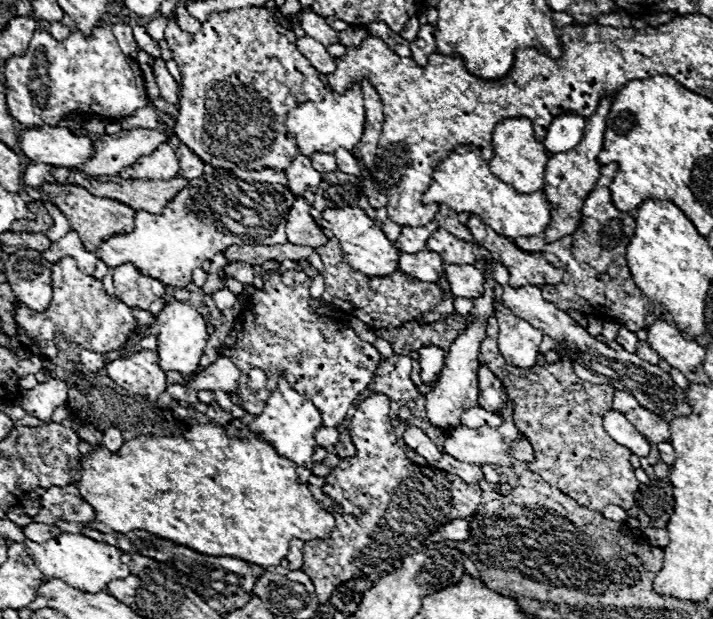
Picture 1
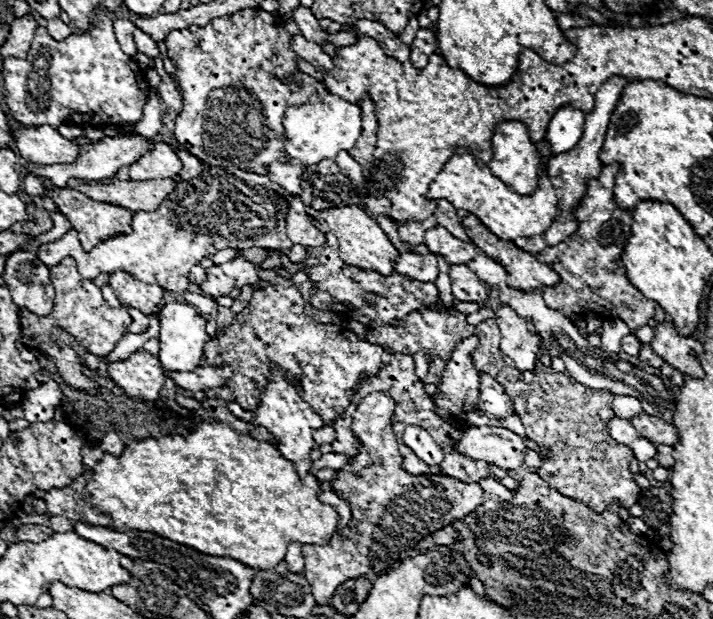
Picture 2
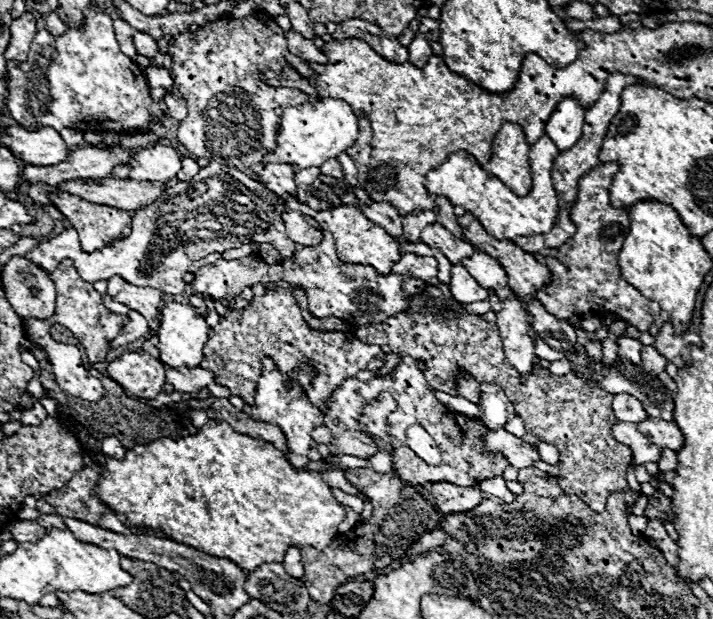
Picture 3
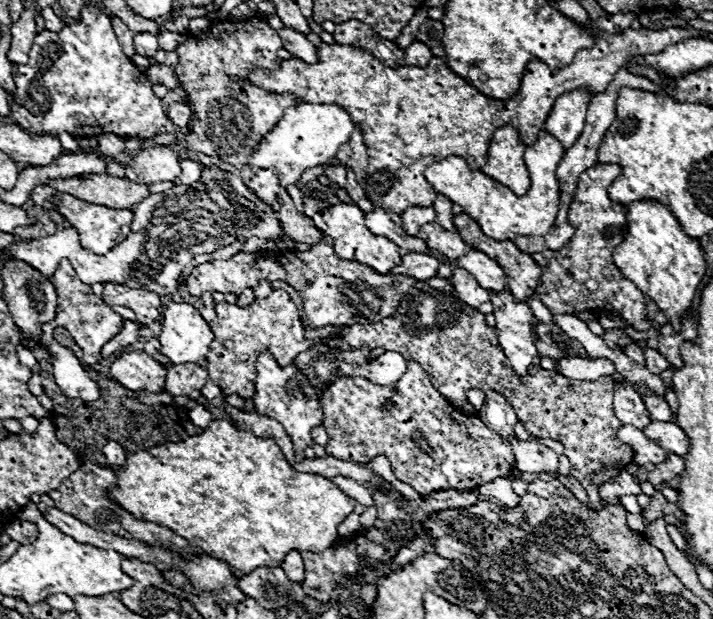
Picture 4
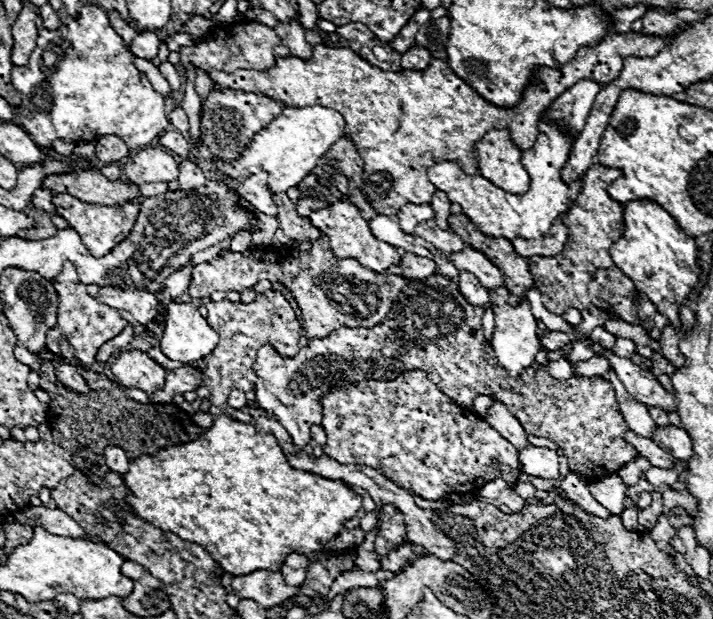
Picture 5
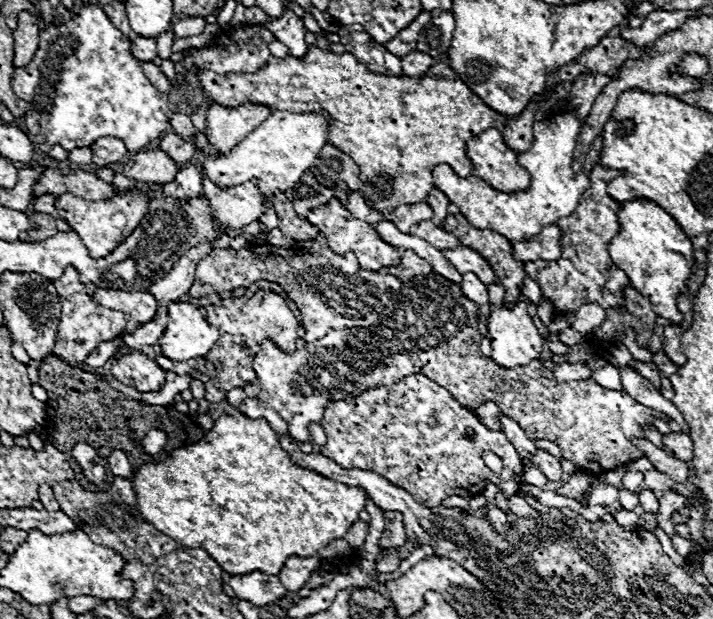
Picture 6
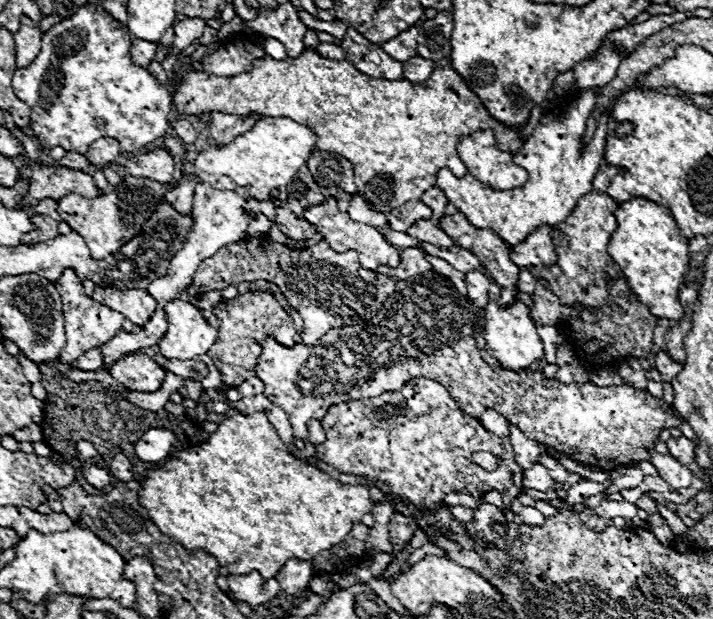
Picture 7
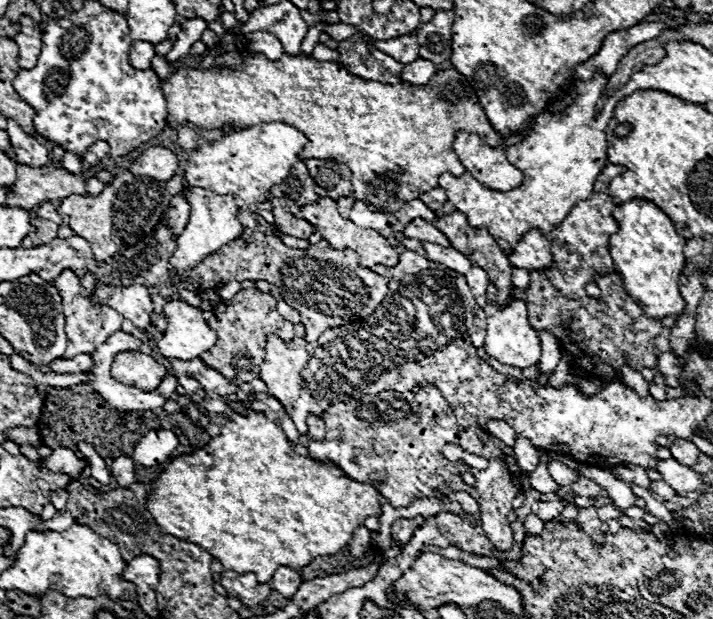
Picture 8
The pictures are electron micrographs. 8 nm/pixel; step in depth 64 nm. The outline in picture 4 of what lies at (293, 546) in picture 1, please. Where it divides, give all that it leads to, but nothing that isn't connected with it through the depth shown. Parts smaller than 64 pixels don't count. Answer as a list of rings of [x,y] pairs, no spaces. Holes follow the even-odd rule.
[[[288,552],[288,556],[282,562],[282,570],[292,582],[300,584],[304,580],[304,562],[302,562],[300,552]]]

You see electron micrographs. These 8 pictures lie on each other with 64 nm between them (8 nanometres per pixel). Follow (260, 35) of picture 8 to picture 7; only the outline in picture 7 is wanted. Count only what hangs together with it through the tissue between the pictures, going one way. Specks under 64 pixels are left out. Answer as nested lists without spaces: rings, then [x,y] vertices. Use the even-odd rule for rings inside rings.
[[[264,38],[264,50],[274,60],[284,60],[284,56],[286,56],[286,48],[278,40],[274,40],[274,38]]]

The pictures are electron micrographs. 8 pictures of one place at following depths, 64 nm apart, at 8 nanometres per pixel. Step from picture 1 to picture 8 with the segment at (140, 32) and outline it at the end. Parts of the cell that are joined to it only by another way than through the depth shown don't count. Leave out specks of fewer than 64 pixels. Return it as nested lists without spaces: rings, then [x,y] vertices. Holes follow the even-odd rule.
[[[132,42],[132,66],[136,70],[148,70],[152,58],[154,58],[154,44]]]

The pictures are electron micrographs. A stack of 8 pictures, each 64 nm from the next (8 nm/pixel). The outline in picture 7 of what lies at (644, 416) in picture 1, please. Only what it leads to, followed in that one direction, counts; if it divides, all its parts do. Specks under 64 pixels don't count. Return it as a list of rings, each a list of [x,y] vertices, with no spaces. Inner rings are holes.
[[[678,436],[678,438],[670,438],[666,442],[670,456],[676,456],[676,460],[680,460],[682,464],[690,464],[694,462],[694,448],[696,444],[692,440],[688,440],[686,436]]]

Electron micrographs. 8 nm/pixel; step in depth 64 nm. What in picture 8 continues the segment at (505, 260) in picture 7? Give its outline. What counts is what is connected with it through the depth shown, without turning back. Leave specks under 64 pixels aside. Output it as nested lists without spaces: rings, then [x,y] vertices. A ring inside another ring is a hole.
[[[462,212],[444,214],[434,220],[436,228],[440,228],[450,244],[470,256],[470,260],[484,268],[490,282],[502,290],[512,288],[512,264],[508,260],[508,254],[502,252],[502,248],[492,240],[492,234],[486,228],[472,228],[466,222],[466,216]]]

